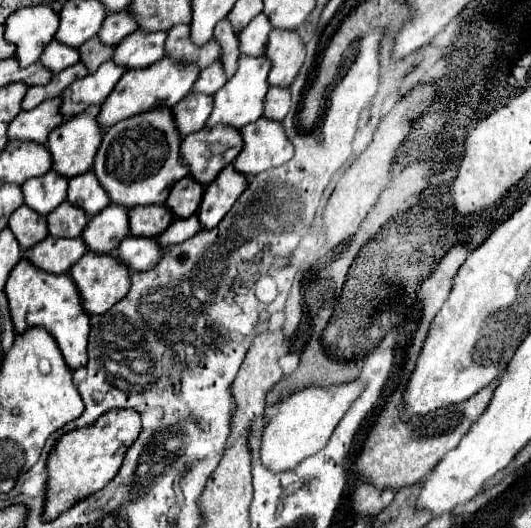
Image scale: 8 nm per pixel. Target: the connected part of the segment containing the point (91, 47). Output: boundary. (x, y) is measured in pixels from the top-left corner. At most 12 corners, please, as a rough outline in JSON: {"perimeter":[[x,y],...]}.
{"perimeter":[[99,38],[87,40],[81,48],[81,62],[95,72],[111,60],[115,46],[103,46]]}

